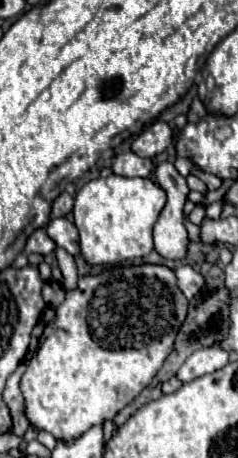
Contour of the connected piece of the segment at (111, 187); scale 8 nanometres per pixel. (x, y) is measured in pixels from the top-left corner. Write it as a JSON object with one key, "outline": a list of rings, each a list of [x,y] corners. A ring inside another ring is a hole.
{"outline":[[[109,175],[85,183],[75,195],[73,217],[81,235],[81,257],[91,265],[113,265],[153,251],[153,225],[165,205],[165,191],[153,179]]]}

